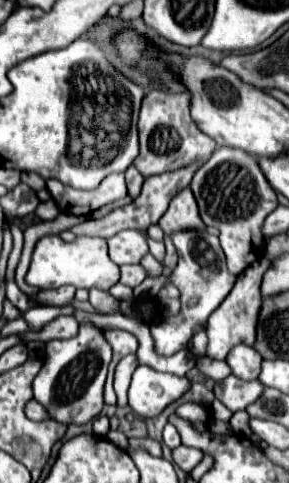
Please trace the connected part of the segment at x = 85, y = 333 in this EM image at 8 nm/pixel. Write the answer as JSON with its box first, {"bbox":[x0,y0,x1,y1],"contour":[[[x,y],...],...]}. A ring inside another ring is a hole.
{"bbox":[33,326,111,426],"contour":[[[81,326],[79,334],[71,340],[51,340],[47,342],[43,368],[33,380],[33,398],[47,410],[49,418],[55,422],[61,422],[65,426],[69,424],[87,424],[103,410],[103,384],[107,376],[107,366],[111,362],[111,346],[107,346],[107,340],[103,338],[103,330],[95,326]]]}

